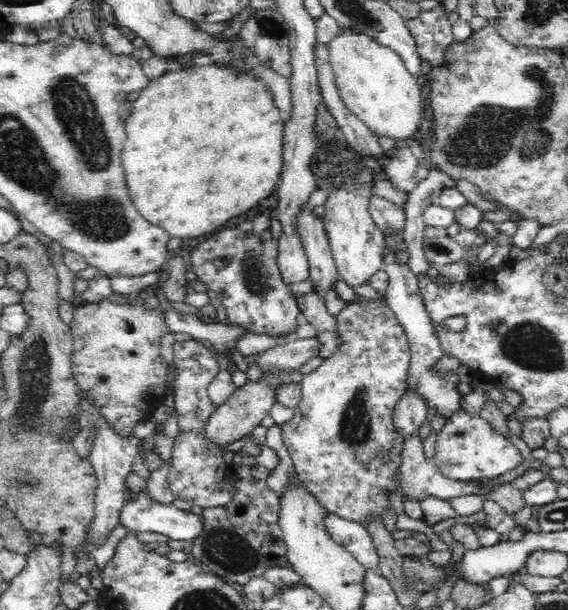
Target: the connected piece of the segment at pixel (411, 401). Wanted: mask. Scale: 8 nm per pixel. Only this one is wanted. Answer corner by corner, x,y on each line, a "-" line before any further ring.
404,391
394,410
394,425
397,432
408,440
412,434
418,432
427,416
427,406
419,396

